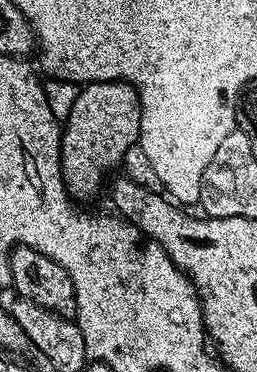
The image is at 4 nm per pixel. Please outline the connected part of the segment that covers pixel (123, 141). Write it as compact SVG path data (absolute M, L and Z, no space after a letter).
M91 82L83 85L79 89L76 96L76 104L72 104L72 112L66 119L64 119L64 125L62 126L62 179L66 185L66 190L70 194L71 198L75 200L83 200L82 198L90 198L98 189L102 186L102 174L106 174L110 169L121 167L122 157L128 152L128 148L138 145L138 133L142 127L142 109L138 106L138 94L132 86L127 82Z

